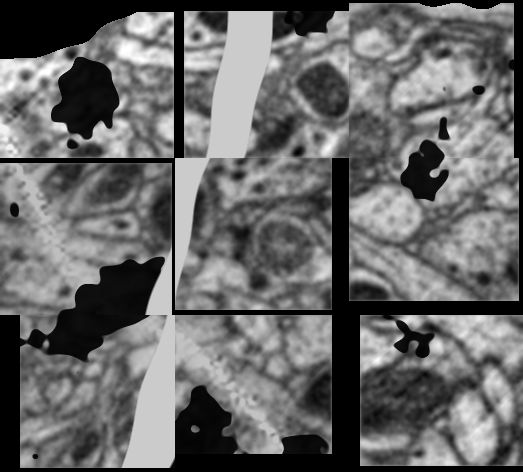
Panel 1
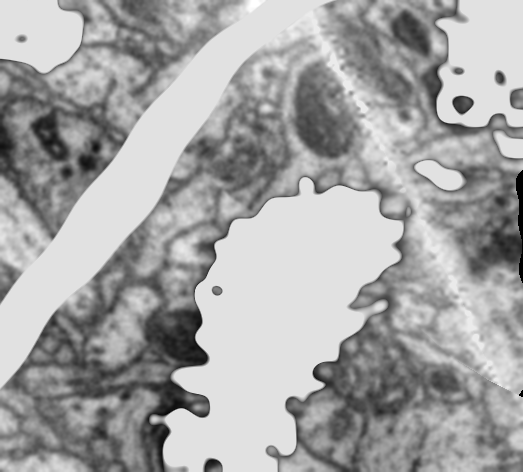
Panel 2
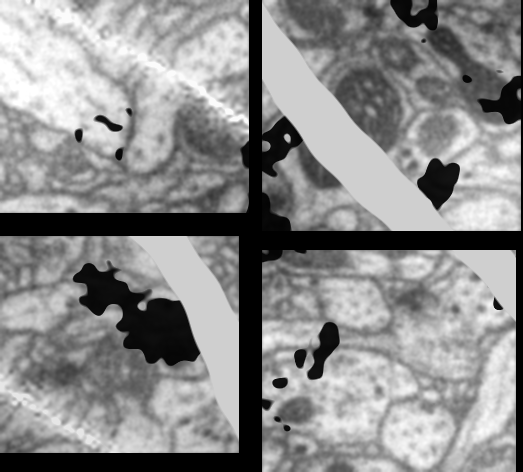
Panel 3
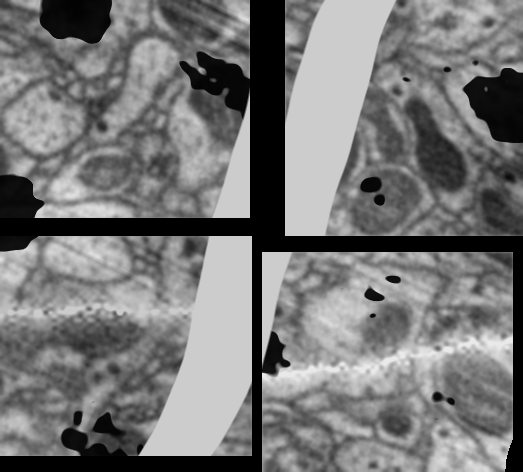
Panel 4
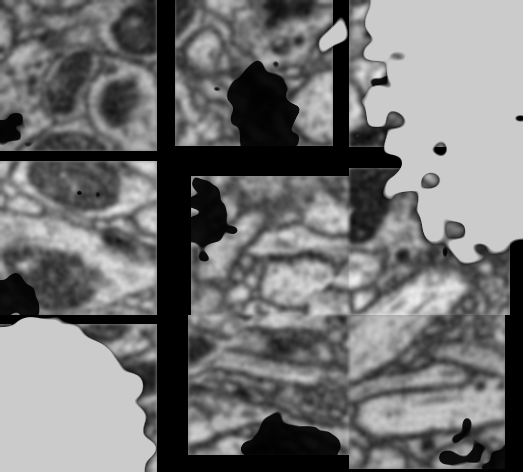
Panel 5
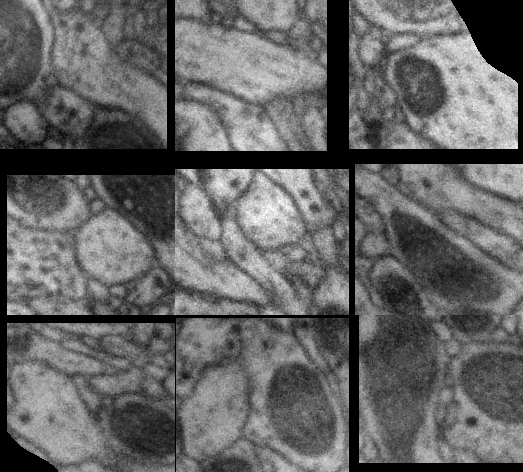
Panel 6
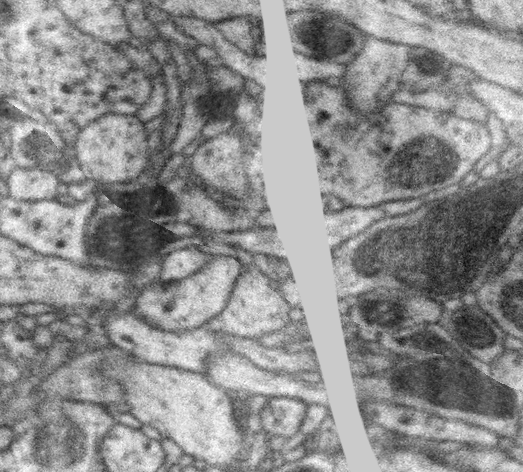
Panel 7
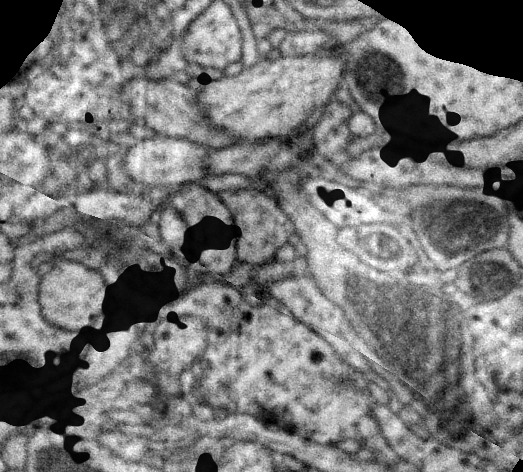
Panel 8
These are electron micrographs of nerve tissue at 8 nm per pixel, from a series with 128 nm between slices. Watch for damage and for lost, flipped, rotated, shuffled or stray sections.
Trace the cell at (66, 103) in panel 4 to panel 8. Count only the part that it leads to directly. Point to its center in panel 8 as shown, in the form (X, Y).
(73, 296)

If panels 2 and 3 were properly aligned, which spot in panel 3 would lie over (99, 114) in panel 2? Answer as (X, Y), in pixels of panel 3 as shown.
(381, 454)

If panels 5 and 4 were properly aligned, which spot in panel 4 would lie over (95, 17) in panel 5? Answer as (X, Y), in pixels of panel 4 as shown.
(289, 26)

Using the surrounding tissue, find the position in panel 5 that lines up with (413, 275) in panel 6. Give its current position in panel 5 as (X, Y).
(132, 351)

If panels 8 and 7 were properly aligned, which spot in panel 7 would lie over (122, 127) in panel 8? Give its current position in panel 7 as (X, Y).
(85, 341)

